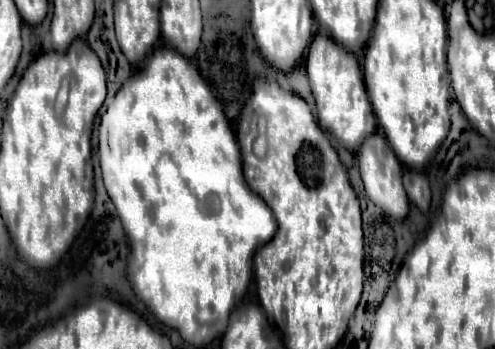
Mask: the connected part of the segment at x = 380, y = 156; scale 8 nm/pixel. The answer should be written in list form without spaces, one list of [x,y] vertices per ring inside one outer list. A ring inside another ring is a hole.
[[[381,134],[369,136],[357,152],[357,162],[359,162],[361,180],[365,184],[365,192],[373,200],[373,204],[379,206],[385,214],[389,214],[397,220],[405,220],[407,212],[409,212],[409,200],[407,200],[403,182],[401,182],[401,162],[397,160],[397,156],[391,150],[391,146],[387,144],[387,140]]]

